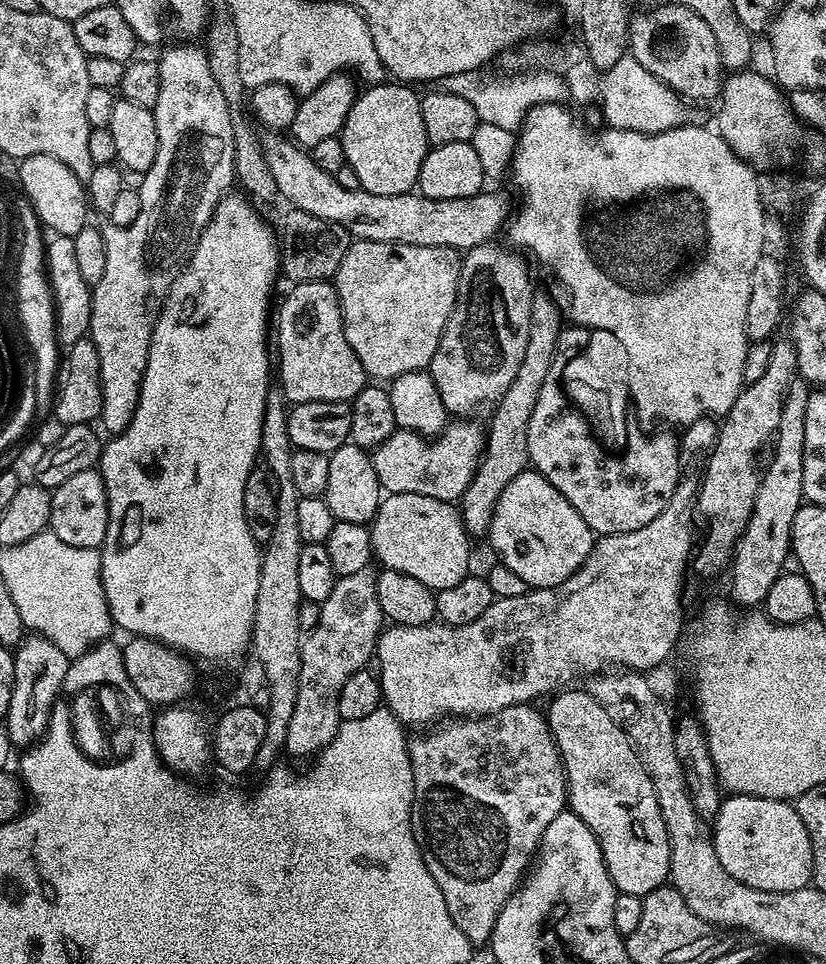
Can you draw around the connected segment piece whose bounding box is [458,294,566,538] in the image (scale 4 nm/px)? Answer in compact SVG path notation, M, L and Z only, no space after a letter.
M533 295L530 338L527 339L522 363L518 366L518 374L514 374L514 382L511 382L506 388L506 394L502 394L492 408L494 409L492 421L487 421L486 424L486 439L484 450L480 453L480 465L476 468L470 486L466 486L464 495L458 501L460 516L464 519L469 537L483 537L487 533L494 514L494 506L502 490L506 490L506 486L510 486L510 482L514 482L514 478L518 478L518 474L522 474L529 467L530 414L534 414L534 405L538 403L538 394L542 394L543 382L552 372L559 338L566 328L563 319L565 320L565 317L562 315L561 305L559 308L548 296Z

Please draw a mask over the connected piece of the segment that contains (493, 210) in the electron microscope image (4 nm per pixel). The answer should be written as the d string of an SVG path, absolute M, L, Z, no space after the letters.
M268 134L268 137L263 137L262 143L266 166L277 183L279 195L283 198L285 196L292 208L302 210L306 214L314 214L314 218L326 218L326 222L338 222L338 226L345 228L357 240L471 250L474 246L489 243L493 239L492 235L499 228L501 231L505 227L510 216L507 198L502 193L491 190L479 192L470 198L426 198L416 190L406 194L370 194L363 190L346 190L343 186L338 186L333 173L322 170L322 166L314 162L311 151L301 148L287 135Z

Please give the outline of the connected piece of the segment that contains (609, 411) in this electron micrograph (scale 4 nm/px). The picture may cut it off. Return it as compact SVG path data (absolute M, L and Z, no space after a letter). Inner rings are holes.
M605 328L593 329L582 352L567 362L562 369L565 387L573 403L584 413L596 438L605 449L620 453L627 448L630 427L626 416L630 414L629 354L617 335Z

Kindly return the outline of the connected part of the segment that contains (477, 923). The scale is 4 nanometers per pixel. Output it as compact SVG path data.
M515 704L506 710L497 712L494 718L468 718L463 722L444 723L436 726L441 726L441 728L433 727L431 730L428 730L433 730L433 732L428 732L425 734L425 736L418 737L416 741L412 740L408 745L409 760L412 763L412 773L414 774L414 790L416 791L416 796L412 799L412 833L418 842L418 850L426 862L426 870L430 870L430 874L434 874L434 882L438 882L438 890L442 890L442 898L446 898L446 910L450 910L450 918L454 918L454 926L458 926L458 930L462 930L462 934L466 934L466 938L469 940L469 942L471 942L472 945L480 946L480 944L483 944L484 946L489 943L492 931L494 930L494 924L498 919L499 912L503 910L503 907L506 906L507 900L510 899L513 894L515 894L517 888L519 888L521 884L521 881L524 879L525 873L529 869L529 865L532 862L533 856L536 855L537 848L540 844L540 839L544 835L546 828L550 825L550 822L553 822L554 818L557 818L558 814L563 812L563 810L566 808L568 802L568 783L564 777L564 763L560 757L558 746L552 737L552 732L550 729L548 729L548 722L545 713L541 711L541 709L539 712L539 710L536 709L536 706L533 706L532 704Z

